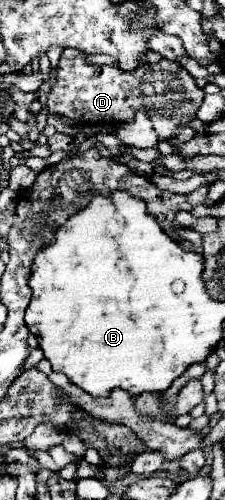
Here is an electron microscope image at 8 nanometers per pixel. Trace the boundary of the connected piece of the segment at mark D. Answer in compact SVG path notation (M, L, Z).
M64 49L62 57L60 57L60 65L58 65L58 73L56 73L56 83L48 95L48 111L52 115L60 115L72 123L78 125L92 125L92 123L108 123L108 125L120 125L120 123L130 123L134 121L136 113L140 109L144 109L156 129L156 133L160 135L160 139L170 141L172 133L178 129L178 125L196 119L196 111L200 109L200 103L204 99L204 91L196 85L194 77L180 67L174 61L162 59L158 63L144 63L140 65L140 69L136 69L136 73L124 73L122 69L114 67L114 65L94 65L86 59L86 55L78 49Z

